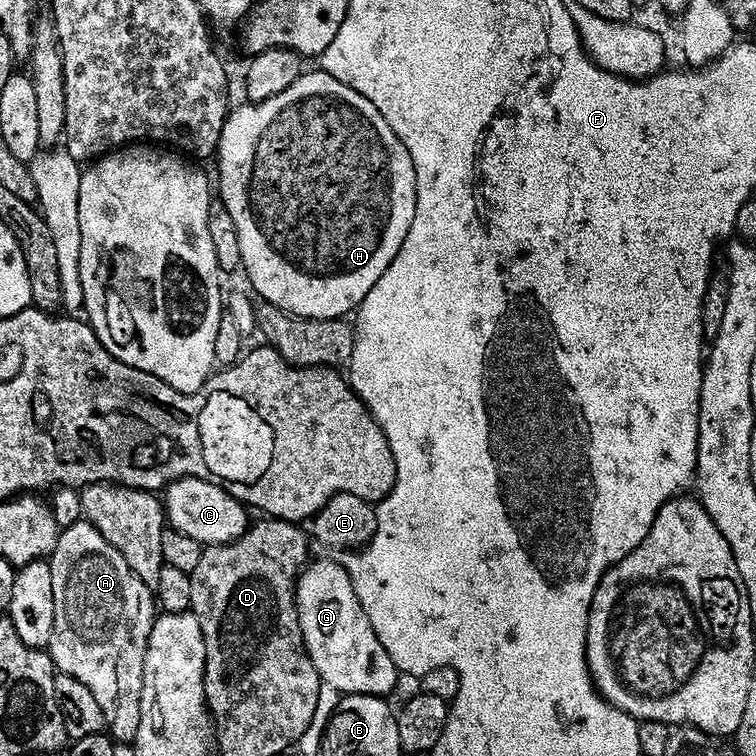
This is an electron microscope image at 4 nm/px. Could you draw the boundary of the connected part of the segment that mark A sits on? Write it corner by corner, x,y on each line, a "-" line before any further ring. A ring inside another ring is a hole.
79,522
63,529
56,551
50,557
54,574
54,634
50,645
52,663
63,675
72,676
90,694
102,710
104,723
113,741
117,745
131,745
138,734
144,681
144,663
146,650
150,642
152,627
158,619
158,604
154,599
153,589
148,589
149,581
137,576
132,567
122,558
122,554
93,524

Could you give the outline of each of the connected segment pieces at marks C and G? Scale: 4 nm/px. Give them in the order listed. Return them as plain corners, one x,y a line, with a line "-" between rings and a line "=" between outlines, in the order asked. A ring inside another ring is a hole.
177,480
168,485
162,505
171,531
194,538
201,546
230,544
243,536
250,527
245,505
226,490
205,480
-
168,495
168,497
166,496
-
245,512
245,513
244,513
=
320,560
309,563
299,573
295,583
295,604
300,630
304,638
305,650
312,659
313,666
320,675
321,681
328,684
334,691
344,696
378,696
391,697
396,688
396,663
382,646
378,634
374,634
374,626
370,626
364,607
358,602
358,594
352,585
350,574
344,569
343,563
332,560

